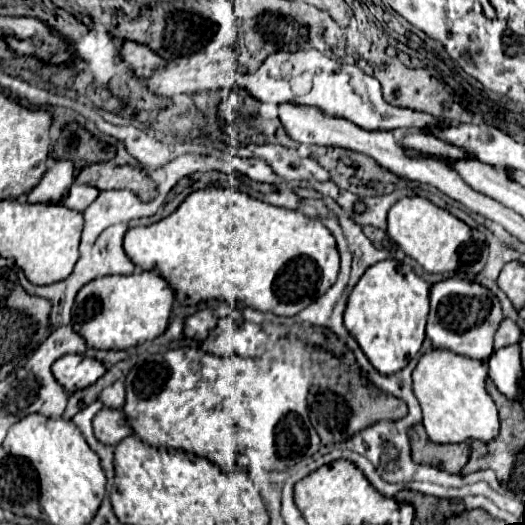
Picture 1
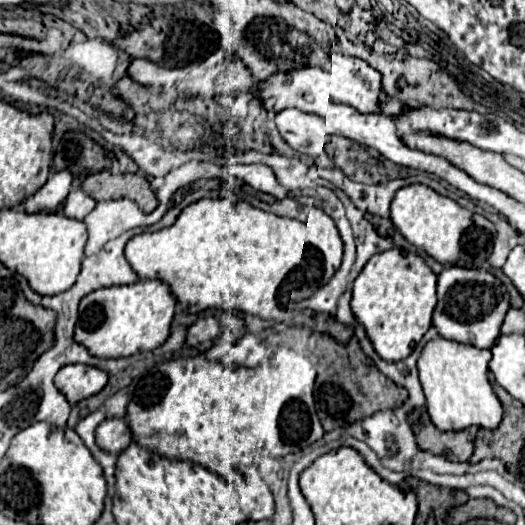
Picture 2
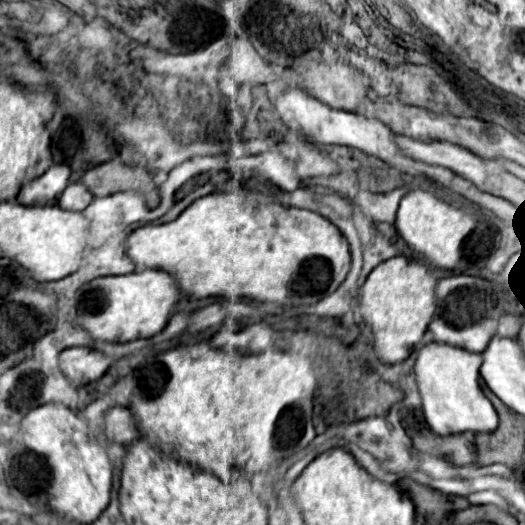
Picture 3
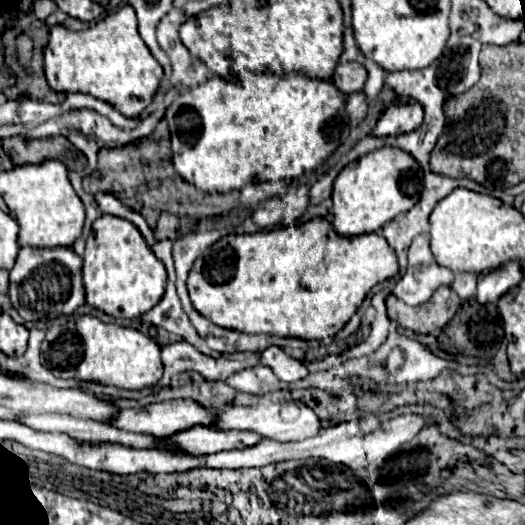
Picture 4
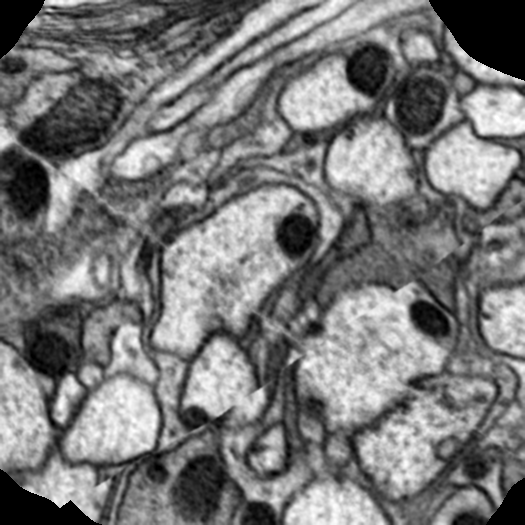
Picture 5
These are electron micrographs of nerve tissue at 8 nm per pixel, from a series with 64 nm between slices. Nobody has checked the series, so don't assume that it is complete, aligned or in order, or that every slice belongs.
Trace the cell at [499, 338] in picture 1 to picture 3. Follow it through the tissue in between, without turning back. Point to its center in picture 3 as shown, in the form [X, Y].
[509, 327]

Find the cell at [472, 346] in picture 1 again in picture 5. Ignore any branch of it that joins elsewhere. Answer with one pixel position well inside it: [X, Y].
[426, 106]

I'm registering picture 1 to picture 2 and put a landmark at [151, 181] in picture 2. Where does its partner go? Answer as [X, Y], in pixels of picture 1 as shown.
[153, 170]

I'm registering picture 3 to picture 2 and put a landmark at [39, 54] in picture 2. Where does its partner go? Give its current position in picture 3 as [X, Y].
[37, 36]

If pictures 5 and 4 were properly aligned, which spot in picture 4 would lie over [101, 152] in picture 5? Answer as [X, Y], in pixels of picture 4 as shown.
[320, 452]

